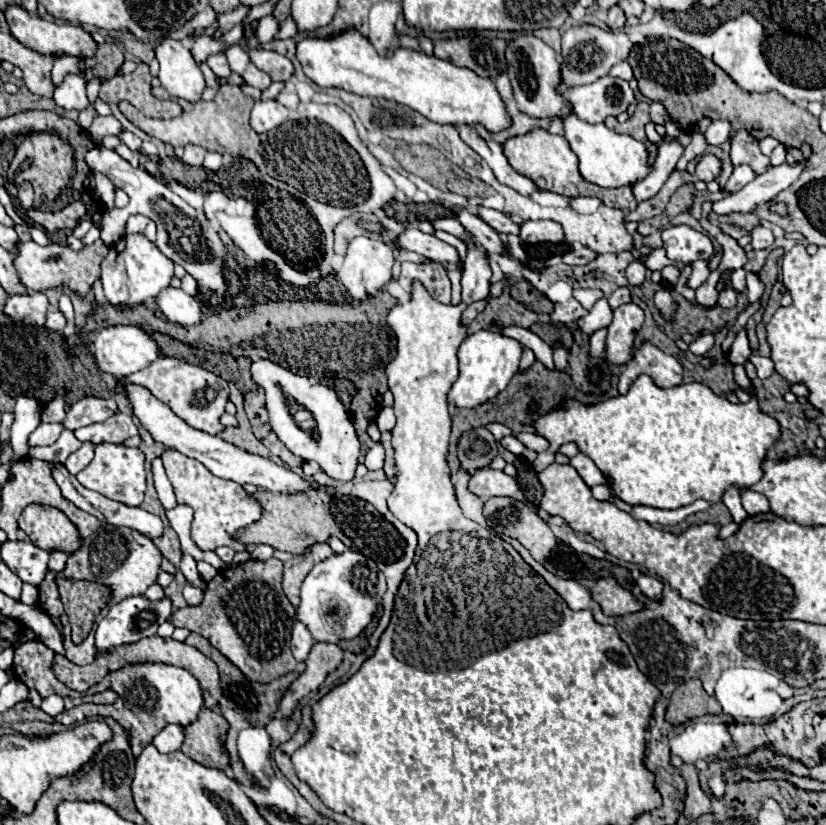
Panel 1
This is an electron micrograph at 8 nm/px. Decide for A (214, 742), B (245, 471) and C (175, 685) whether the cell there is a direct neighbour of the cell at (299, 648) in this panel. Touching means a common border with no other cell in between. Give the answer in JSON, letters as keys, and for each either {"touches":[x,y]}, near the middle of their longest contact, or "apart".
{"A":"apart","B":"apart","C":"apart"}

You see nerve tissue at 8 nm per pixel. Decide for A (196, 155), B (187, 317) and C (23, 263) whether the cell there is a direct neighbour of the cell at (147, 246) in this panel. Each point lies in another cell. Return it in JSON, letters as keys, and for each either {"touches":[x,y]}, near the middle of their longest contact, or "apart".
{"A":"apart","B":{"touches":[158,292]},"C":{"touches":[101,262]}}

